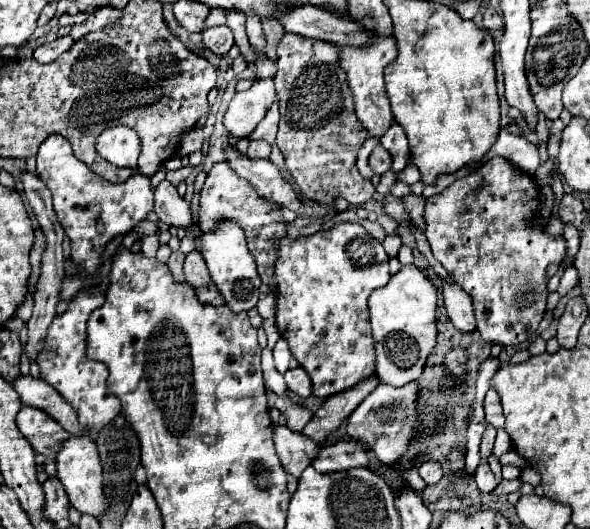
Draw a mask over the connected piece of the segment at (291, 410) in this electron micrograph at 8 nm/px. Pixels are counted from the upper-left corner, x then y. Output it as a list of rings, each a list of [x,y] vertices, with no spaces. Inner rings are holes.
[[[277,397],[275,407],[277,407],[281,413],[287,415],[287,427],[289,427],[289,429],[301,431],[301,429],[309,423],[309,419],[313,417],[309,409],[303,409],[301,405],[295,405],[291,399],[287,401],[285,397]]]

